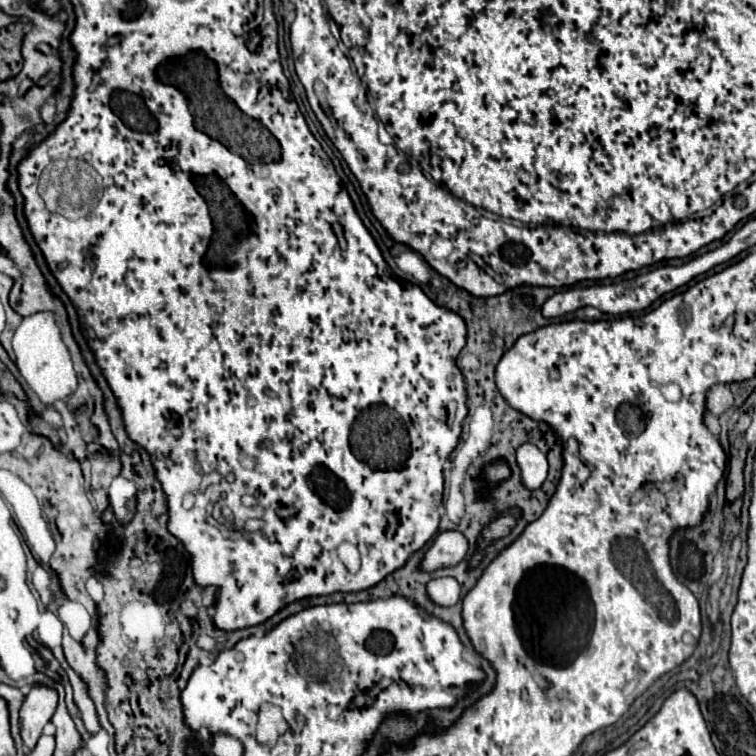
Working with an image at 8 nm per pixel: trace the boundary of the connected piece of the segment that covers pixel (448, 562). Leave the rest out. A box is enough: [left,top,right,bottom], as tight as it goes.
[420,531,467,572]

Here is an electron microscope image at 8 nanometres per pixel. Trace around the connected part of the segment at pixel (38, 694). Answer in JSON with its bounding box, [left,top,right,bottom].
[19,685,57,749]

